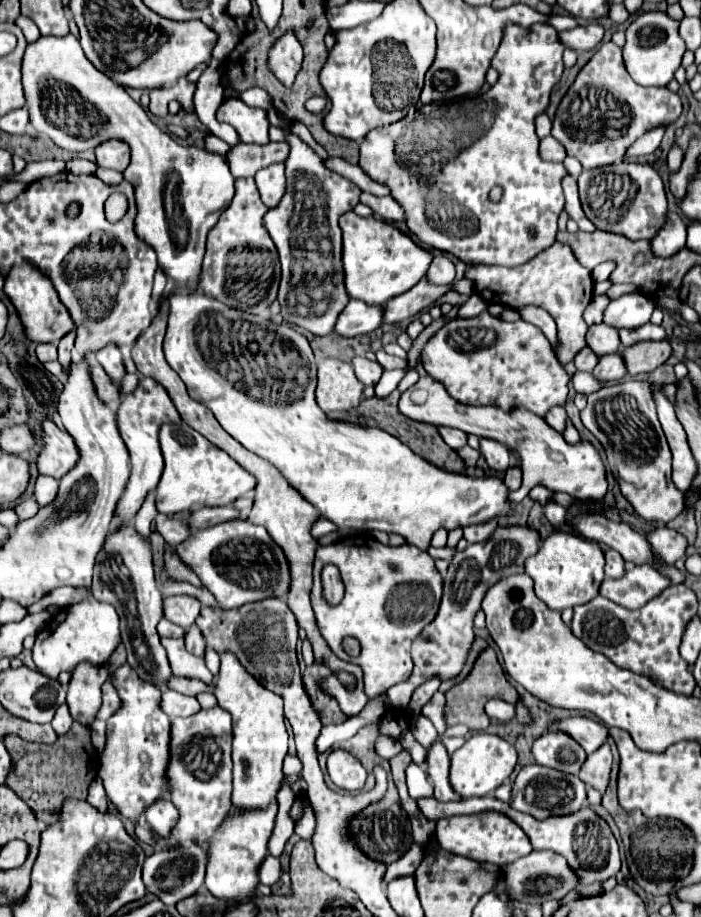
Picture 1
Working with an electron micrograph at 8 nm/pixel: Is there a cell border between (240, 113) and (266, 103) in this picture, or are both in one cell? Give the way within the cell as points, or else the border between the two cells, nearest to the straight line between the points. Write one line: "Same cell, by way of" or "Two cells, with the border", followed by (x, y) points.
Two cells, with the border (237, 97), (240, 97), (240, 100), (243, 100), (248, 106), (254, 107), (255, 109), (262, 109), (267, 111)

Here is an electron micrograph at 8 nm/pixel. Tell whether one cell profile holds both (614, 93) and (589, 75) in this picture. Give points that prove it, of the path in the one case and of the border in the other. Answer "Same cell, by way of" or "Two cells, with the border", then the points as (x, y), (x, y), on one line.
Same cell, by way of (603, 82)

